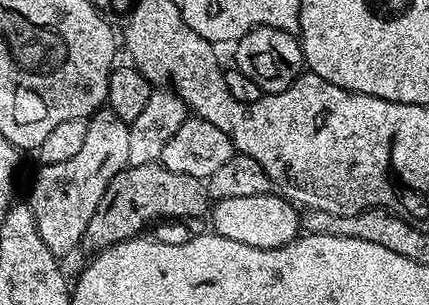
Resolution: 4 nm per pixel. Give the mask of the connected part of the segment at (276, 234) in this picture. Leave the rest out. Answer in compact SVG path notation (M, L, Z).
M275 192L245 195L239 199L222 199L215 202L210 209L210 229L226 239L234 239L234 243L246 243L246 247L273 249L301 236L302 217L293 202Z

